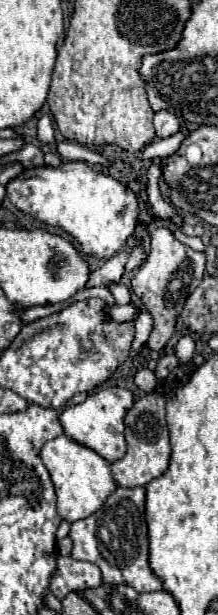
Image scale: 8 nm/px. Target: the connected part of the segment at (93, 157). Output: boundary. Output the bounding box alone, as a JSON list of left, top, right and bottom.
[56,140,110,167]

